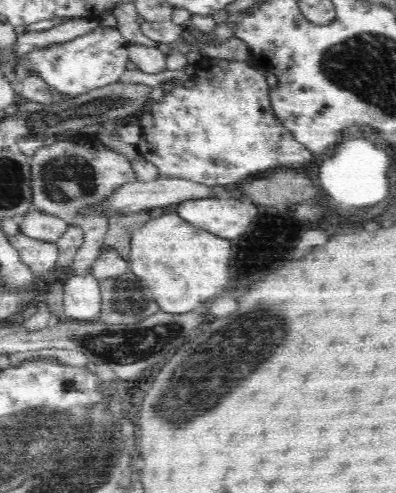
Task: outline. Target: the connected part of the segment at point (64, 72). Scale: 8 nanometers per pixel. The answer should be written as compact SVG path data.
M97 26L88 34L82 34L74 40L52 44L46 48L32 50L24 54L16 66L16 75L22 80L28 73L36 73L57 92L68 97L90 94L91 90L118 83L126 72L129 60L129 42L116 27Z

